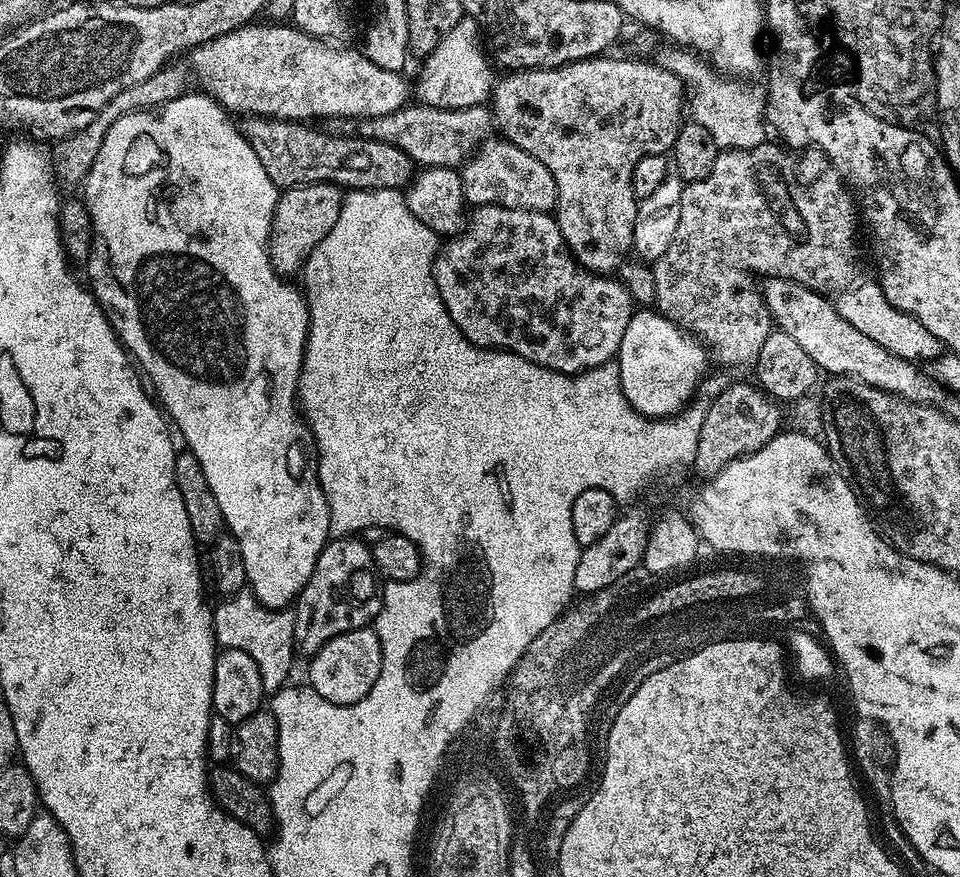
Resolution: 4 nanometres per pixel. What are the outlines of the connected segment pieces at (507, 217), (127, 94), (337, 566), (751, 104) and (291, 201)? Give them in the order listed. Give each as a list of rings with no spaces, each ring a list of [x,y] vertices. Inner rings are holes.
[[[482,204],[471,209],[462,231],[451,237],[436,254],[436,261],[432,267],[432,277],[436,283],[438,294],[446,306],[452,321],[460,328],[460,333],[472,344],[480,348],[494,348],[505,352],[513,352],[530,362],[567,376],[575,376],[578,372],[585,372],[609,363],[619,353],[622,334],[626,334],[626,326],[630,323],[634,311],[632,295],[619,279],[608,274],[592,272],[582,267],[572,256],[562,238],[562,230],[556,225],[555,215],[547,212],[535,212],[525,208],[507,208],[497,204]]]
[[[169,62],[154,74],[150,74],[150,78],[145,78],[142,82],[130,86],[127,90],[122,90],[122,94],[110,98],[110,102],[106,102],[106,106],[102,106],[102,110],[89,119],[92,121],[85,128],[80,128],[77,132],[73,131],[64,140],[55,141],[50,155],[52,157],[52,170],[56,174],[57,181],[61,185],[83,185],[85,178],[88,177],[89,170],[92,169],[92,158],[98,154],[110,126],[114,126],[114,122],[118,122],[118,118],[122,118],[126,114],[147,112],[159,108],[161,104],[170,102],[174,98],[185,95],[189,91],[188,80],[190,84],[190,72],[185,65],[183,68],[180,62]]]
[[[329,539],[318,554],[314,574],[294,601],[294,638],[297,653],[311,658],[330,638],[369,627],[380,612],[382,580],[372,560],[371,547],[360,540]]]
[[[688,50],[672,51],[676,52],[662,53],[658,63],[661,68],[670,70],[679,80],[684,81],[684,87],[690,93],[691,119],[698,126],[706,126],[706,130],[714,134],[714,142],[718,147],[722,150],[751,150],[765,143],[766,121],[761,93],[759,96],[752,88],[727,88],[719,80],[721,77],[703,59]]]
[[[303,184],[285,188],[277,195],[272,233],[268,235],[268,257],[280,277],[292,278],[303,269],[314,246],[334,230],[344,198],[345,193],[336,184]]]

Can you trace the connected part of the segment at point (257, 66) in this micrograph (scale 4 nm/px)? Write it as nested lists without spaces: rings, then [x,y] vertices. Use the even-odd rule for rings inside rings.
[[[284,22],[245,24],[230,34],[222,34],[210,42],[191,49],[190,72],[221,108],[229,113],[245,116],[272,116],[275,120],[316,122],[319,116],[356,116],[371,118],[397,112],[409,103],[410,84],[400,72],[391,72],[376,66],[363,51],[340,49],[327,40],[316,40],[295,26]]]

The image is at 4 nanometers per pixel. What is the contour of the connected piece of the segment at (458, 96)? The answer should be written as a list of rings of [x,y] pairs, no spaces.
[[[465,18],[438,42],[438,46],[431,54],[423,57],[422,64],[424,69],[420,72],[416,84],[414,80],[414,92],[418,95],[419,103],[429,104],[432,108],[465,108],[475,104],[484,104],[490,96],[490,80],[488,84],[488,64],[490,65],[490,56],[487,51],[480,49],[480,40],[482,44],[482,28],[475,19]]]

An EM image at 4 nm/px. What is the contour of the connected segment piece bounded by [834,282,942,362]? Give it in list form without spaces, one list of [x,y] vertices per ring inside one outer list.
[[[879,283],[859,284],[844,289],[834,300],[836,313],[846,322],[850,322],[850,326],[854,326],[862,334],[866,334],[866,338],[878,342],[878,346],[882,346],[890,354],[901,356],[904,360],[929,362],[941,354],[940,340],[934,338],[934,334],[930,334],[915,318],[890,306],[890,302],[886,302],[886,298],[882,294]]]

